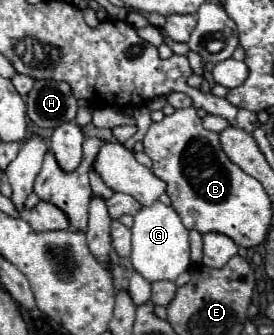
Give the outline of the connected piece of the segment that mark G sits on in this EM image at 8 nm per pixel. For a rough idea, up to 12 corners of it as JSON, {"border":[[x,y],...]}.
{"border":[[142,206],[132,266],[148,282],[190,266],[190,238],[172,206]]}

